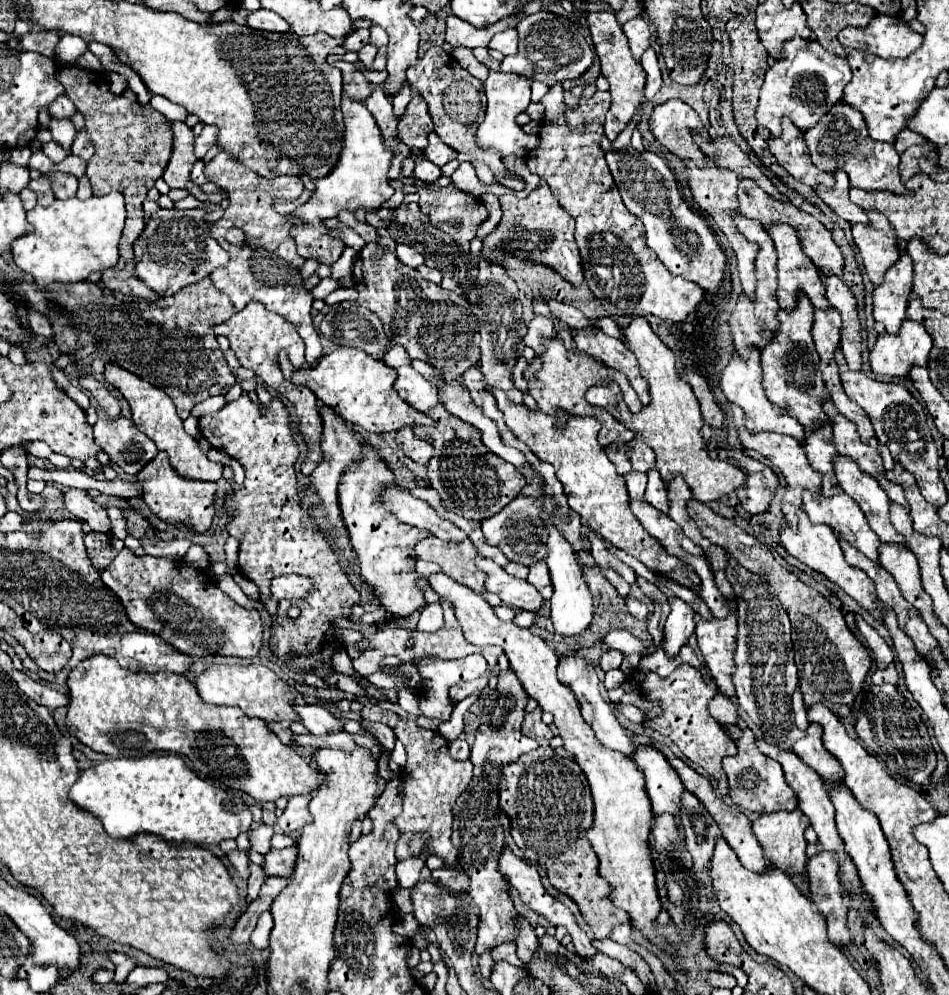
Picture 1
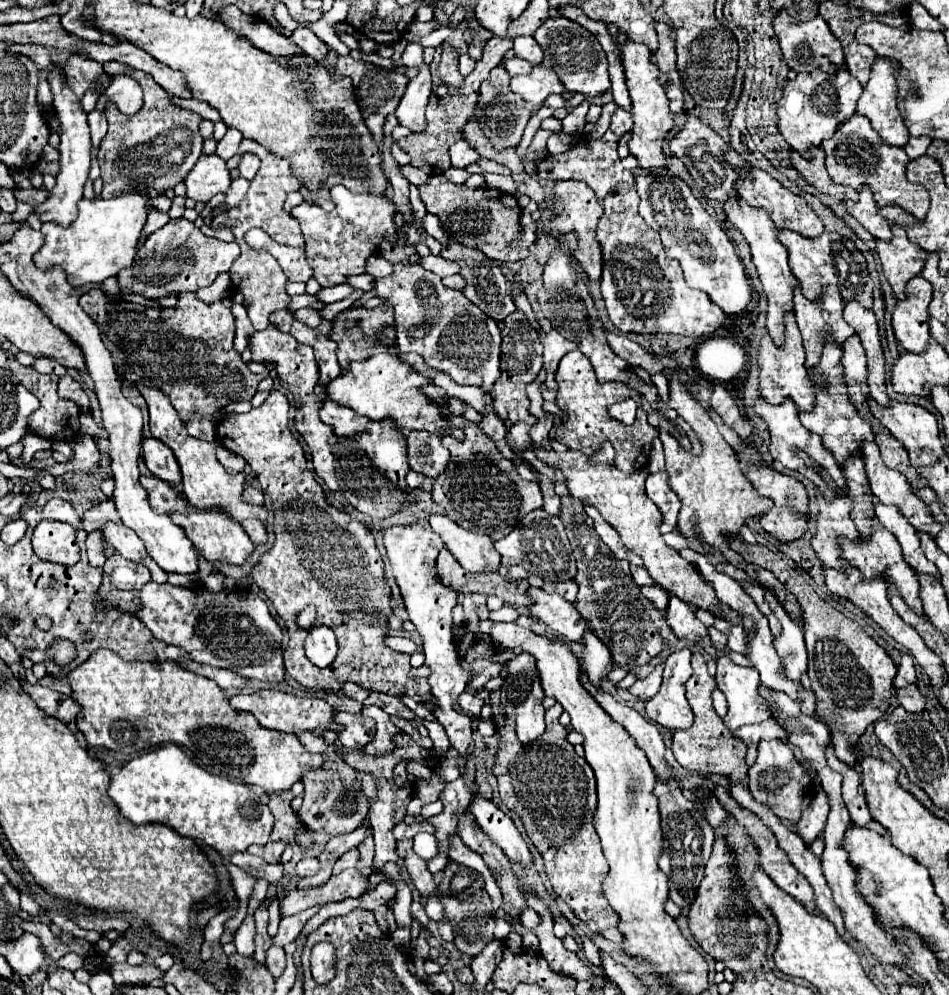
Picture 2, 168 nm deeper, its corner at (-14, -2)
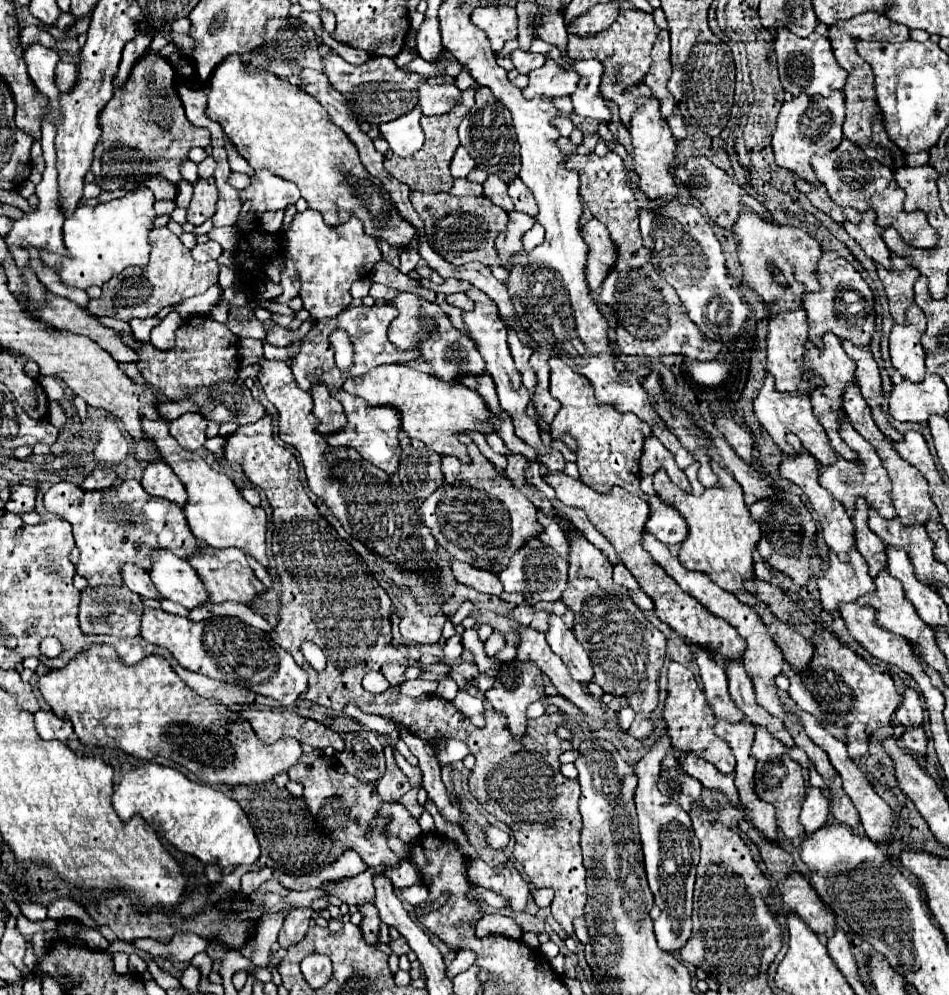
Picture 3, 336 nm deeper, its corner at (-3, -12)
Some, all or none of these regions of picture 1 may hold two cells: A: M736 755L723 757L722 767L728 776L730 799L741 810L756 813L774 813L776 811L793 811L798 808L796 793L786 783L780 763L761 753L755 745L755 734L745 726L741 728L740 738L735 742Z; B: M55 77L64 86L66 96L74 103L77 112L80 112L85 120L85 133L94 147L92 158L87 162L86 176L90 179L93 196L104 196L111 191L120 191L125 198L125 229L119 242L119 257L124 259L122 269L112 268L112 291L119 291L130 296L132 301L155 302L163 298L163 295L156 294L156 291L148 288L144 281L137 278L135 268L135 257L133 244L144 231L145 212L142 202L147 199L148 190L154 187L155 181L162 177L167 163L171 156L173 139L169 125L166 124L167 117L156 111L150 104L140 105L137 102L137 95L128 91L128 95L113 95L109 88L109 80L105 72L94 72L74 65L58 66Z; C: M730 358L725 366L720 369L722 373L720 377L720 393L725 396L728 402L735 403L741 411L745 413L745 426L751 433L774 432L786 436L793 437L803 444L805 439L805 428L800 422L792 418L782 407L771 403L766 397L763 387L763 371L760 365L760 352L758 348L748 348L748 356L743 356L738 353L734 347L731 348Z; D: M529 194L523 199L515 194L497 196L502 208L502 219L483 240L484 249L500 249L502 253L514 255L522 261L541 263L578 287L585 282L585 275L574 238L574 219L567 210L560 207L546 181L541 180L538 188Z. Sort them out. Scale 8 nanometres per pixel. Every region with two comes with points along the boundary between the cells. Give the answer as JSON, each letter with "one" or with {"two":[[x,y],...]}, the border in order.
{"A":"one","B":"one","C":"one","D":"one"}

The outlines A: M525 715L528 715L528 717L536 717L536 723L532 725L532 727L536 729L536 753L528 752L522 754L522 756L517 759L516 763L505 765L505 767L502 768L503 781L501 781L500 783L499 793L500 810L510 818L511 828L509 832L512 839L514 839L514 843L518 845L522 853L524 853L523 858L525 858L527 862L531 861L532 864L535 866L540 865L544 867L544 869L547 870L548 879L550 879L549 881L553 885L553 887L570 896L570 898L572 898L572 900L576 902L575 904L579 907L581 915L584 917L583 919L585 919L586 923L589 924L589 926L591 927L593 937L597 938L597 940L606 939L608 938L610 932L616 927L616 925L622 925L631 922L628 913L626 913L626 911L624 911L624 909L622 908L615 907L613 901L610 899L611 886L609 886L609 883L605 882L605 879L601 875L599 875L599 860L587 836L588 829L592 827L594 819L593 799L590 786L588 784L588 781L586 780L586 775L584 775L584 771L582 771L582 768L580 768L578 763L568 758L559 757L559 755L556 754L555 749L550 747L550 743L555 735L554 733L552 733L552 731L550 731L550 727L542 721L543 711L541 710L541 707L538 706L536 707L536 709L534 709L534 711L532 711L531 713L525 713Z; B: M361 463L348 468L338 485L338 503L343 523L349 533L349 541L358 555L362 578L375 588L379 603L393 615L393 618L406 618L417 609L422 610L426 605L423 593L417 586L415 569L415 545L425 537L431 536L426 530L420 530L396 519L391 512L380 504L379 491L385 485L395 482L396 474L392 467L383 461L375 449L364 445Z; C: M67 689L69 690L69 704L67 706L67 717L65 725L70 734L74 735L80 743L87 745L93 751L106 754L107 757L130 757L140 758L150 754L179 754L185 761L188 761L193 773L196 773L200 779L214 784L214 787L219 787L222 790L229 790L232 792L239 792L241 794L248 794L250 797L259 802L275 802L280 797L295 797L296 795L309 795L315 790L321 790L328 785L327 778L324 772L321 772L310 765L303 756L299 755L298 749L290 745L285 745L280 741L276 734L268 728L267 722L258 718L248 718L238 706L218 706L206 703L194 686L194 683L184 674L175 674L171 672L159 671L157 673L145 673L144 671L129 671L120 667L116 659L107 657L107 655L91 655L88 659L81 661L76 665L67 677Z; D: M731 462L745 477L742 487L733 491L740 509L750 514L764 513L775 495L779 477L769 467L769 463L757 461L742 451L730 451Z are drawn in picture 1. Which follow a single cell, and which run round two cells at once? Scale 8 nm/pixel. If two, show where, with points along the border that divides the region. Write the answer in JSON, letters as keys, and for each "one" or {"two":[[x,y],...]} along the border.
{"A":"one","B":"one","C":"one","D":"one"}

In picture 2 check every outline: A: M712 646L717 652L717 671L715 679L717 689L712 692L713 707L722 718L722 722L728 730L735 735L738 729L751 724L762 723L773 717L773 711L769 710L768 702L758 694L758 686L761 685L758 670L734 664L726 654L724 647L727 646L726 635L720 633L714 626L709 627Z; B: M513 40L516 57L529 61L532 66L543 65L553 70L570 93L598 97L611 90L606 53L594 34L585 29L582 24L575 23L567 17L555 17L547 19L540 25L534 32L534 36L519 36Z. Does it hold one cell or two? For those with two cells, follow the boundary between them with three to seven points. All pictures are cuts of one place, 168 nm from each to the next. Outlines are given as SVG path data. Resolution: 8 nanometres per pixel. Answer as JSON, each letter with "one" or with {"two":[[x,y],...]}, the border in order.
{"A":{"two":[[717,688],[726,700],[727,710],[723,718]]},"B":{"two":[[533,36],[533,39],[543,53],[541,64]]}}

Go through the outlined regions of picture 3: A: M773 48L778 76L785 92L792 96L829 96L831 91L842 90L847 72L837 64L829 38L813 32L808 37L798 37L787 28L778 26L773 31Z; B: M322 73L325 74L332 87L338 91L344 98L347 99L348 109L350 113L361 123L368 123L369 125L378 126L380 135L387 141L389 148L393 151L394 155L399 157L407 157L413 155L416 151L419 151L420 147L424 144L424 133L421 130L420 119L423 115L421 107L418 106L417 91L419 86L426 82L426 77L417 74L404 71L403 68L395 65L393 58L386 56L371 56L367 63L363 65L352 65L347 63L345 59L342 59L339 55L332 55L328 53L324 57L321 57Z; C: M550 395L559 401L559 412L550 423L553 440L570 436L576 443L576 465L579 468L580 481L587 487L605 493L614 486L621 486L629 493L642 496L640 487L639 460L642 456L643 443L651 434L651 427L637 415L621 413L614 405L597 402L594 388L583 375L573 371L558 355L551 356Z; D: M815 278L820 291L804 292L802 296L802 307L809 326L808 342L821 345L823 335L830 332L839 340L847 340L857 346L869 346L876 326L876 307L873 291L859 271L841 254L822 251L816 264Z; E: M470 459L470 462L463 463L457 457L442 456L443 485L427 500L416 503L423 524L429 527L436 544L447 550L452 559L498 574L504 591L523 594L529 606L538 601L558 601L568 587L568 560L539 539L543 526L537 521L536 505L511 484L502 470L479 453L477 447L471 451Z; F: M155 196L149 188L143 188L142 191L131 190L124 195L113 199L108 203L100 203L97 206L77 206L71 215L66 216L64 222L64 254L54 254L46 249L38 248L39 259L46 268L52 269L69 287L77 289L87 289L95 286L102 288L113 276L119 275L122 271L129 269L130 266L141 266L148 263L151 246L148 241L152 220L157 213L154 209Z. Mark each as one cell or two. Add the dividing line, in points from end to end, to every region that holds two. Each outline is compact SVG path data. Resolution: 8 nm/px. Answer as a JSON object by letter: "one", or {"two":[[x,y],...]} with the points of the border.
{"A":"one","B":{"two":[[417,106],[413,106],[394,119],[386,120],[377,125]]},"C":"one","D":"one","E":{"two":[[538,536],[532,535],[529,537],[498,573]]},"F":"one"}

